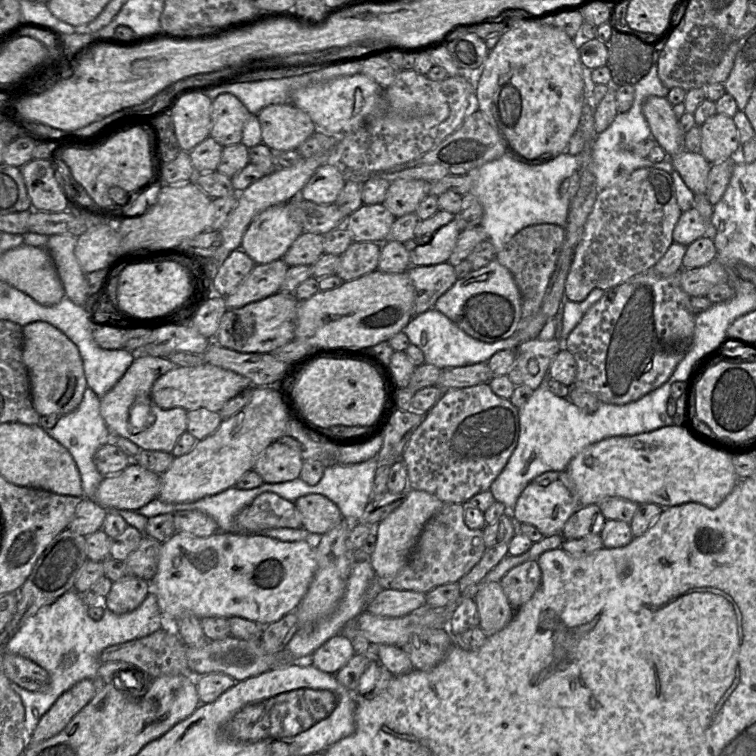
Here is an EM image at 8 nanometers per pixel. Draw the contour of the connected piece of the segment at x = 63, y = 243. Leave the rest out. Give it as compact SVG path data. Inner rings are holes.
M51 235L46 250L54 261L65 296L84 307L88 298L87 279L75 256L77 238L72 235Z

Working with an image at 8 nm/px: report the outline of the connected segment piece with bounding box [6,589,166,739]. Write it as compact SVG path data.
M75 589L69 590L28 618L6 644L6 653L32 660L44 668L51 678L49 689L44 692L29 691L11 682L11 688L20 696L25 708L24 728L28 739L41 717L65 691L81 680L97 679L98 670L103 664L100 654L104 649L149 636L166 626L153 591L148 593L138 608L125 614L118 615L105 608L103 617L95 621L88 615L88 609L80 594Z

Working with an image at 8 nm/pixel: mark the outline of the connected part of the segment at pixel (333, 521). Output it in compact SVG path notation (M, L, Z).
M322 494L301 496L294 505L300 513L302 528L310 533L324 535L343 520L337 505Z

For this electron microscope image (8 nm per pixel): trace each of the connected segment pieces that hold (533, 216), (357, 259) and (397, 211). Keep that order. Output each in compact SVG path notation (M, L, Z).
M567 151L547 159L541 164L528 164L516 159L508 152L473 171L474 194L484 209L480 226L495 250L500 252L505 245L525 227L549 223L566 227L570 202L560 194L560 185L564 179L581 168L580 154L574 156Z
M353 242L340 255L336 275L345 282L375 271L378 268L381 247L381 243Z
M396 180L391 183L384 204L396 217L415 213L419 204L430 195L431 182L425 180Z

